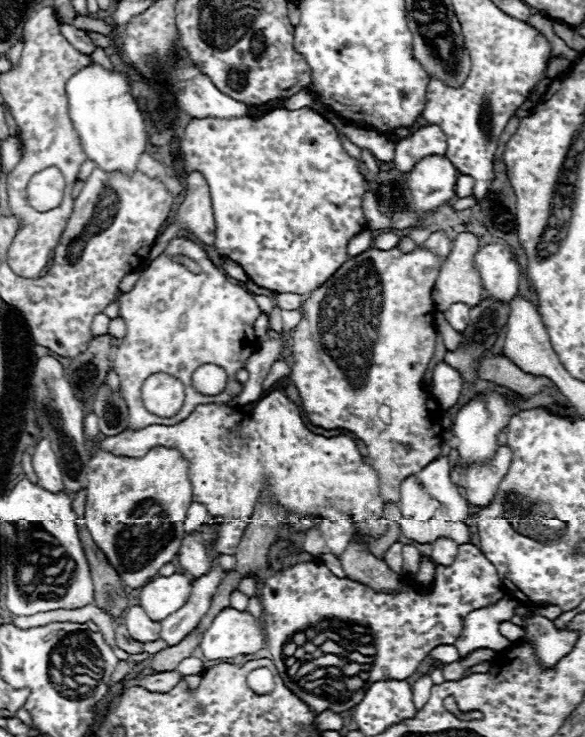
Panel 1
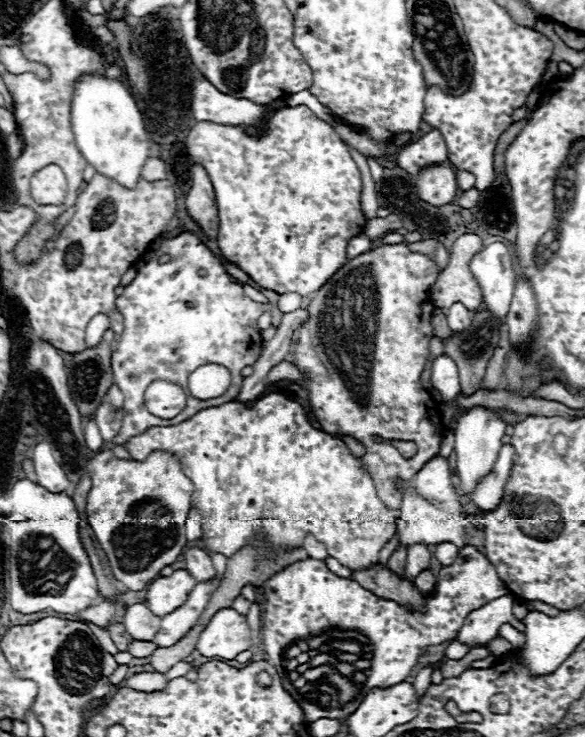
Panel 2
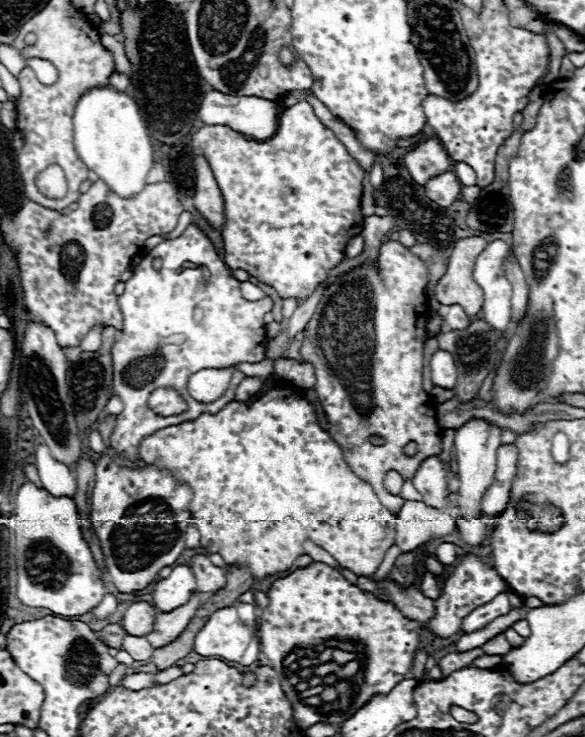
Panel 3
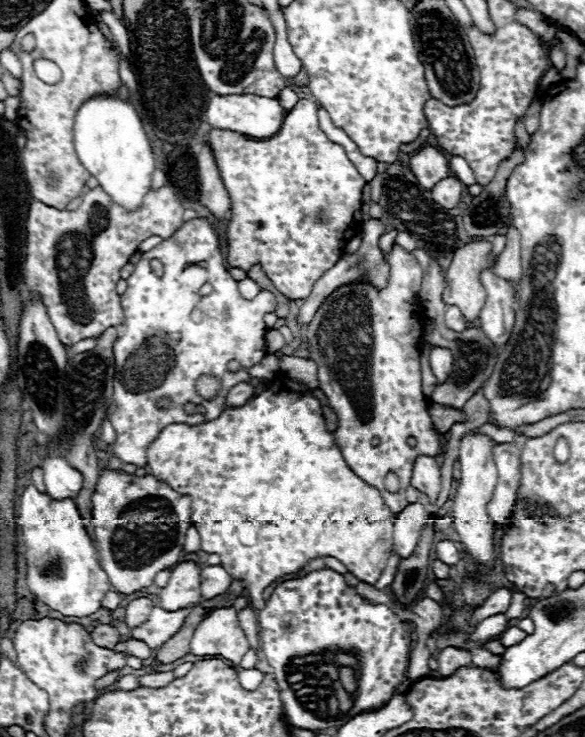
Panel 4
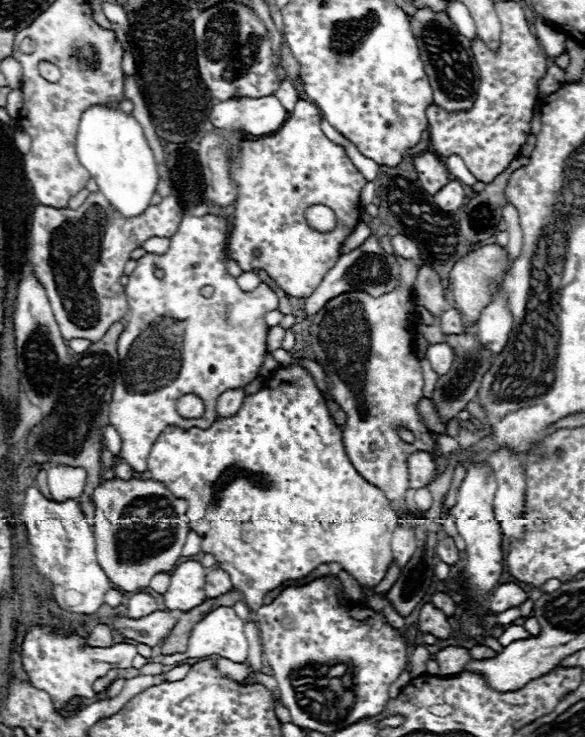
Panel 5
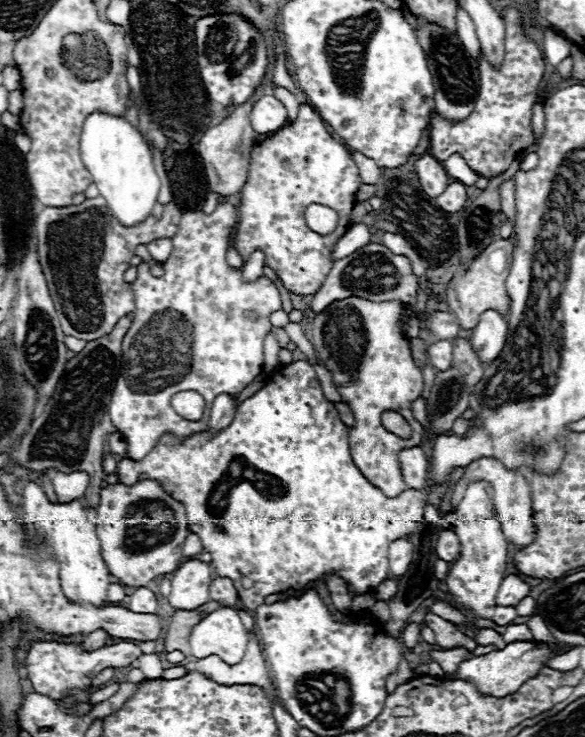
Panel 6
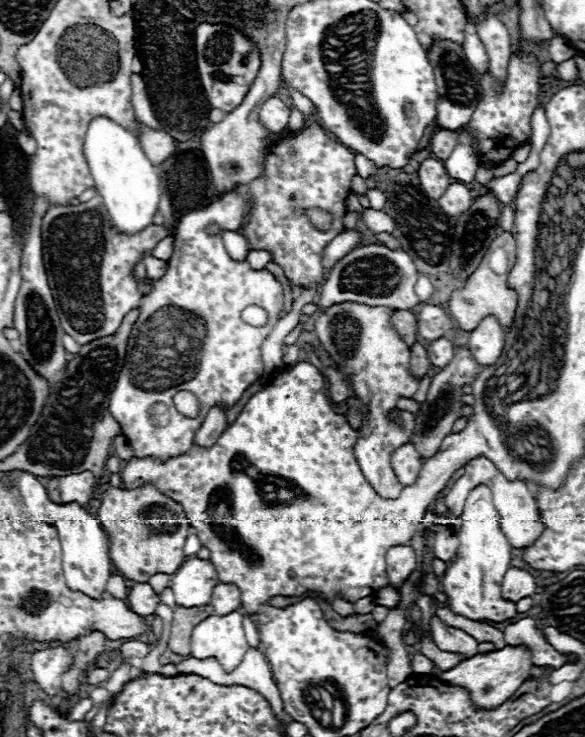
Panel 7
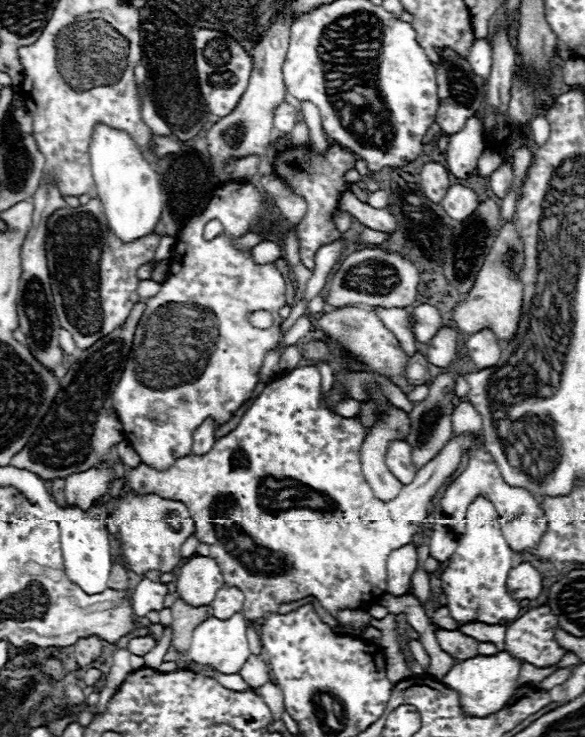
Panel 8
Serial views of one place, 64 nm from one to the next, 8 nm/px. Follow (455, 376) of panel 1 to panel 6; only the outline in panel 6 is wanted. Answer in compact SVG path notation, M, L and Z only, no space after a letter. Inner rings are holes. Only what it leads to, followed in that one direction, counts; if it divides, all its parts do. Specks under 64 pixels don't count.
M438 340L428 348L428 360L438 370L448 370L452 364L452 344L446 340Z

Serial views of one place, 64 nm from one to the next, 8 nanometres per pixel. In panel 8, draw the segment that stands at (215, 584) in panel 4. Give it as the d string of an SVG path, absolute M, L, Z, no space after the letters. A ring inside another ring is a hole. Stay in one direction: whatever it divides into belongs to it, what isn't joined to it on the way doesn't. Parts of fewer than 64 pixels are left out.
M222 588L218 590L214 602L210 604L214 608L214 616L220 620L230 618L232 614L240 612L244 606L244 594L238 588Z

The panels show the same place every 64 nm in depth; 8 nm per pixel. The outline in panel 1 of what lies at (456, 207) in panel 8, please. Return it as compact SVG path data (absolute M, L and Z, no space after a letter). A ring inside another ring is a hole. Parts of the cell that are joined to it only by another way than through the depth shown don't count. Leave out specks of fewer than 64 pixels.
M446 156L424 158L414 170L406 172L412 202L406 212L392 214L392 228L408 228L424 210L450 202L456 196L456 178L458 170Z

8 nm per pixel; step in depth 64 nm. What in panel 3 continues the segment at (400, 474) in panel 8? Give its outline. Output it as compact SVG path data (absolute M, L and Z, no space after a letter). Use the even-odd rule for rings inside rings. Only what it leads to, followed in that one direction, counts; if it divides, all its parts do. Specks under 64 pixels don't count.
M430 456L420 464L412 478L412 484L424 496L422 502L426 502L426 506L432 506L436 510L448 508L448 474L438 456Z

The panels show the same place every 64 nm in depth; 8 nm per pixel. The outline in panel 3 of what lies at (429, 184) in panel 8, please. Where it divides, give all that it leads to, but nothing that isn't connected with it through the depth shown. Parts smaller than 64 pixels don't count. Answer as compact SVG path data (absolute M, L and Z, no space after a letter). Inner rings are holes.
M430 138L426 142L420 142L414 150L410 150L404 156L404 164L412 174L412 178L424 186L430 178L450 170L452 160L448 160L448 154L440 144L440 140Z

